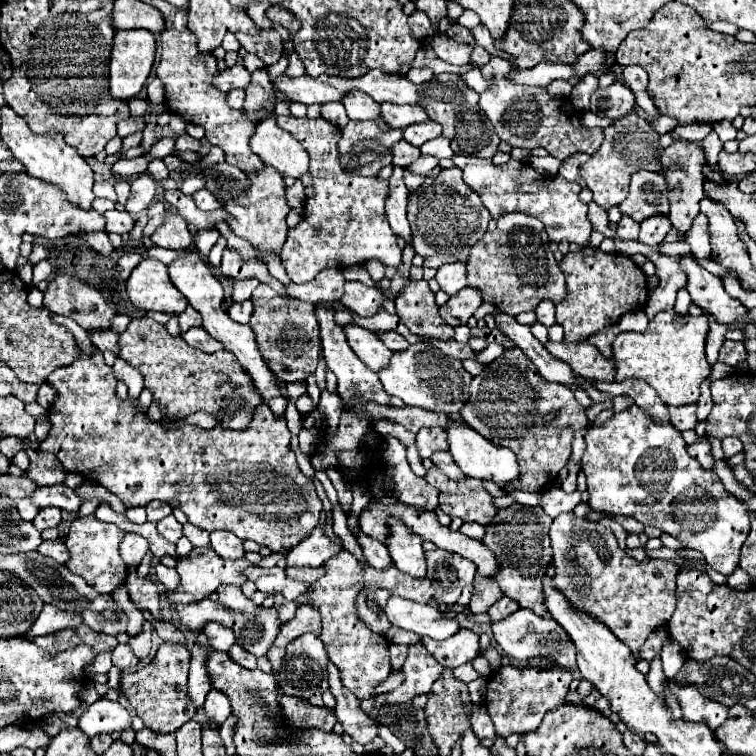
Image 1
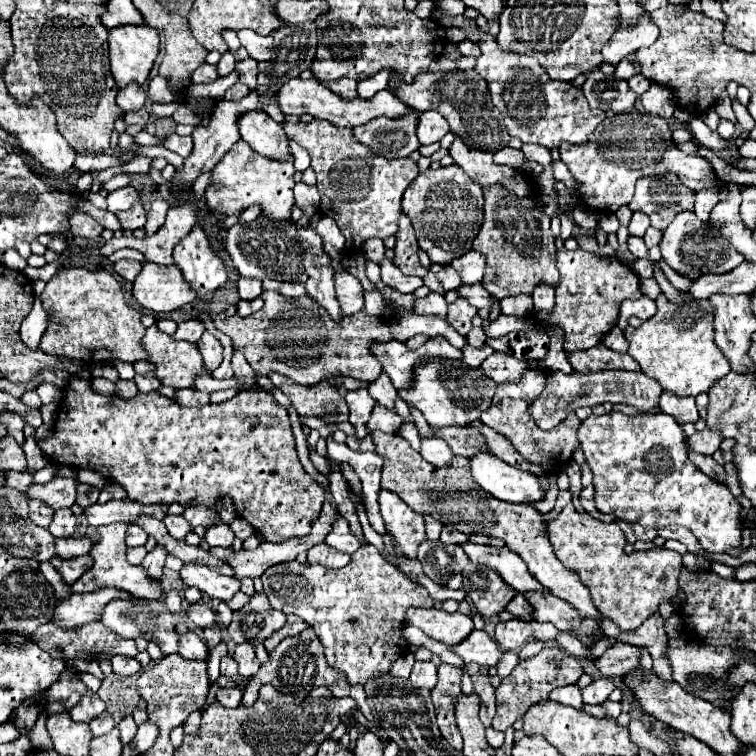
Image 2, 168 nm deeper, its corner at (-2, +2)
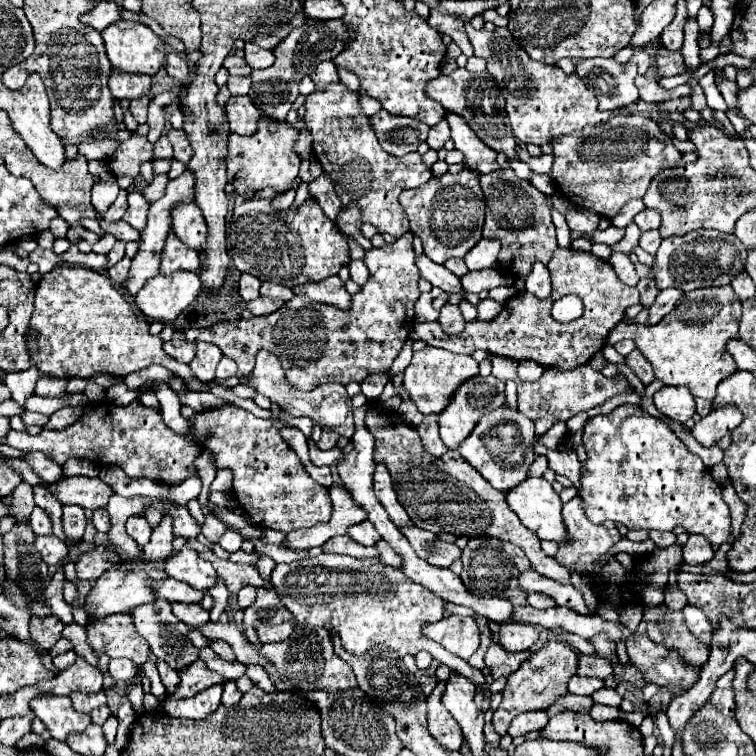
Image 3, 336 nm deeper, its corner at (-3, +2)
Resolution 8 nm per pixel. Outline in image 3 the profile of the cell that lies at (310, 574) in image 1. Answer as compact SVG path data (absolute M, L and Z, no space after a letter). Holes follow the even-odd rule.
M344 535L344 537L332 537L326 545L324 545L324 553L342 553L342 555L352 555L352 557L358 557L358 559L364 559L364 557L378 557L374 553L372 547L364 547L356 541L352 541L352 537Z

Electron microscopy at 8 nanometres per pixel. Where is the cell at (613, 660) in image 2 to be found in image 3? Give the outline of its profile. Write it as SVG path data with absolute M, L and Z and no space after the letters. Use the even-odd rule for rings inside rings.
M580 655L578 657L578 675L588 675L588 677L600 677L606 679L614 673L612 665L598 655Z

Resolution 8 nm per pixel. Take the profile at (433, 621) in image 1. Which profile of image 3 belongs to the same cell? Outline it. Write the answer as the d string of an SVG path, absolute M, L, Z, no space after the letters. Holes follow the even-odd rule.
M460 615L444 617L438 623L426 625L424 635L440 643L446 651L458 655L464 661L468 661L472 653L480 647L478 625L472 617L460 617Z

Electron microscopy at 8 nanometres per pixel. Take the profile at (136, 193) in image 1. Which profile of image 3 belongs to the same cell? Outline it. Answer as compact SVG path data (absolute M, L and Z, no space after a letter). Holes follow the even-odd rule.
M120 191L120 195L118 195L118 199L112 203L112 207L102 215L102 219L104 221L118 221L118 219L122 219L122 215L124 215L124 211L126 211L126 207L128 207L128 203L126 203L126 191Z

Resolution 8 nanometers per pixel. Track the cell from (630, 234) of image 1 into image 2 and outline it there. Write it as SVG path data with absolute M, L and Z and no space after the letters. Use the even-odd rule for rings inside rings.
M639 211L633 213L633 217L631 217L629 225L627 225L629 235L637 235L637 237L643 237L645 231L647 231L647 227L649 227L649 217L643 215L643 213L639 213Z

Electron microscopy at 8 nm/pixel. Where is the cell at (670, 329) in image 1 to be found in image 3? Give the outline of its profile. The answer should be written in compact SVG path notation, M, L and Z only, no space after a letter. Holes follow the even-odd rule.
M732 285L696 289L682 295L672 313L668 313L668 317L654 327L640 323L616 325L616 329L612 329L608 335L608 343L614 345L620 339L632 339L652 363L656 379L664 381L666 385L684 385L694 397L712 401L716 397L718 383L738 371L726 345L730 339L738 337L736 331L740 323L740 309L740 299L736 297Z

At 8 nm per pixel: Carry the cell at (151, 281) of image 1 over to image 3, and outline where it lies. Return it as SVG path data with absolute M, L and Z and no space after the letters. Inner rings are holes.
M178 271L170 277L150 279L136 295L138 309L152 321L172 323L202 291L200 277L190 271Z

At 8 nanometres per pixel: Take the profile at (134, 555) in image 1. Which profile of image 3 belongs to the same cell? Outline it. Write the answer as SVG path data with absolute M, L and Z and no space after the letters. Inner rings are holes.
M128 517L128 521L126 521L126 533L142 547L142 545L148 543L152 527L146 521L146 517Z

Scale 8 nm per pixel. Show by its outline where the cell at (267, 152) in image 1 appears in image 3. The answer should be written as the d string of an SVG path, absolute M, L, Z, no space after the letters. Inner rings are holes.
M248 95L244 97L230 97L224 105L228 123L232 133L238 135L252 135L256 131L256 123L262 117L262 111L250 101Z

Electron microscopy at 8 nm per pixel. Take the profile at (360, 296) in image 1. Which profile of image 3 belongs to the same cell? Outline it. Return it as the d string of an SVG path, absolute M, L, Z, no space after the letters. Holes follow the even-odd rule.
M334 275L324 281L308 281L304 285L298 285L292 289L294 295L306 295L312 301L334 305L338 309L348 309L350 307L350 293L344 289L344 283Z

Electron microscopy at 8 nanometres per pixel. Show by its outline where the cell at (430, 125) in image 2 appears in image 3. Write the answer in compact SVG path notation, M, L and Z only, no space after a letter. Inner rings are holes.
M442 119L438 125L430 127L430 135L426 139L426 143L430 145L430 149L442 149L446 145L446 141L450 139L450 129L448 129L448 123L446 119Z

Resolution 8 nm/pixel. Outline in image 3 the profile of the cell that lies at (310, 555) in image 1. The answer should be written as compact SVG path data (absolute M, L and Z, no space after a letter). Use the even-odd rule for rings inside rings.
M364 521L364 523L360 523L360 525L352 525L352 527L348 529L348 535L350 535L354 541L362 543L362 545L376 545L376 543L382 539L380 533L376 531L376 527L374 527L370 521Z

